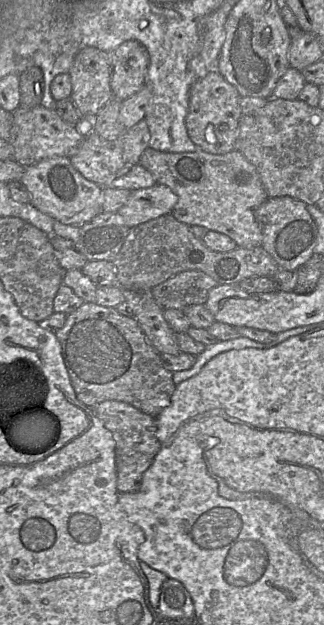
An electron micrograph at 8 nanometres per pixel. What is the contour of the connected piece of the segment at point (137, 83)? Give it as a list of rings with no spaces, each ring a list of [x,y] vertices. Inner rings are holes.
[[[127,41],[110,54],[113,98],[124,101],[147,84],[149,53],[138,41]]]

